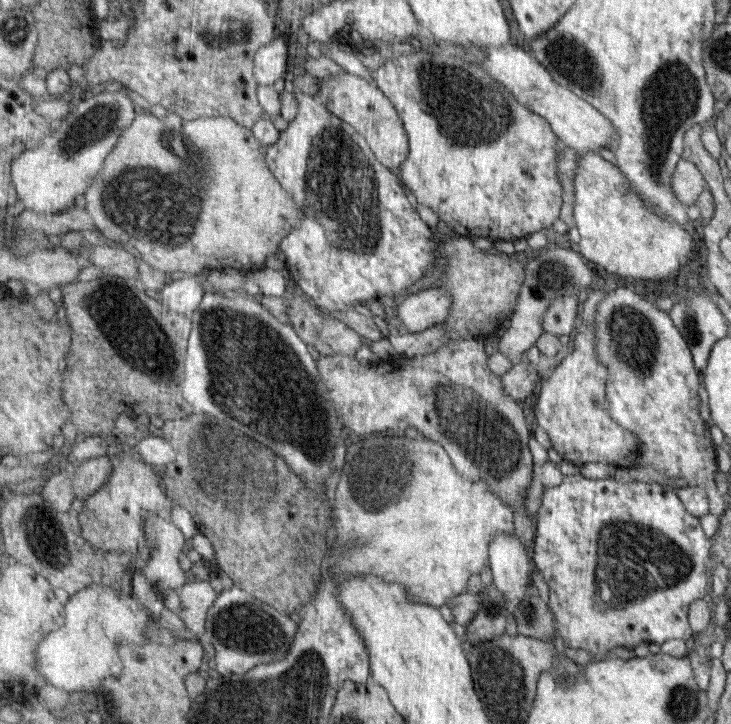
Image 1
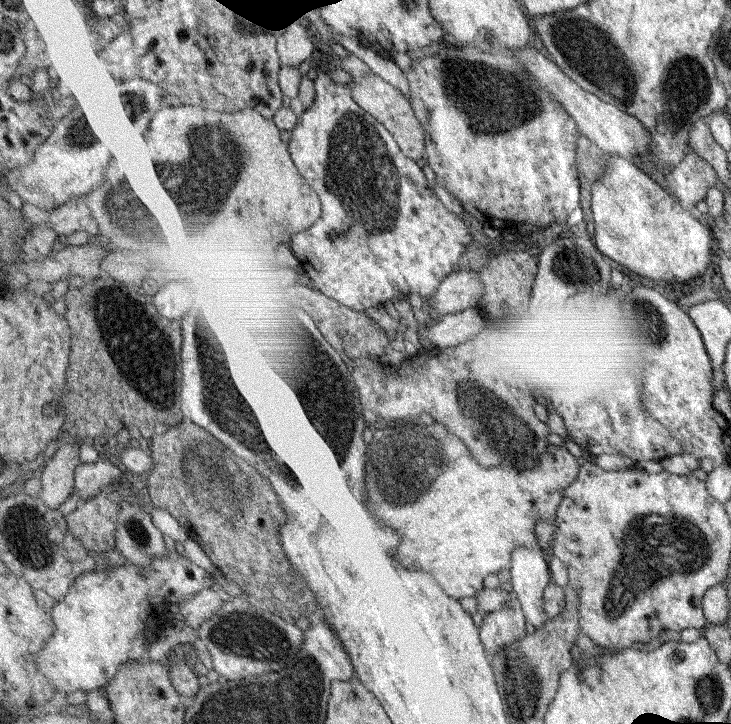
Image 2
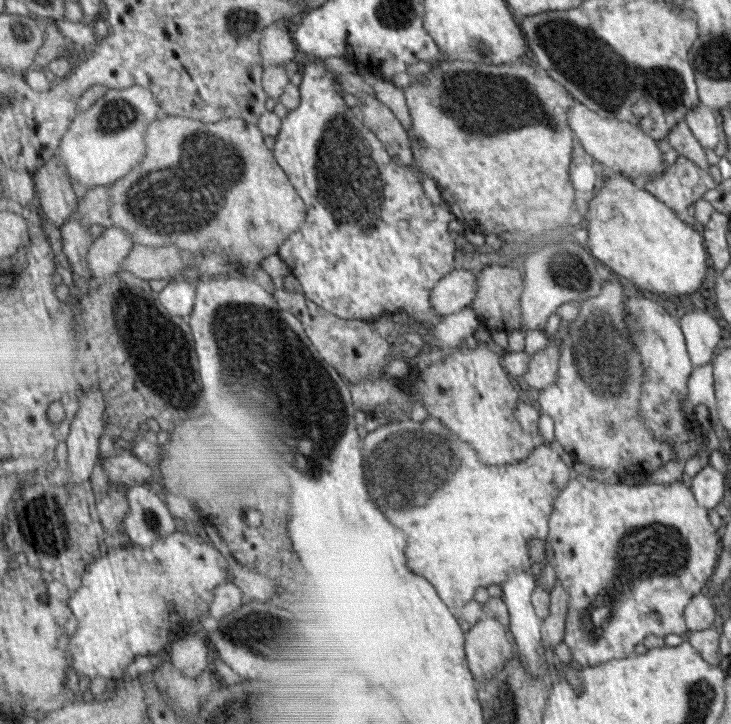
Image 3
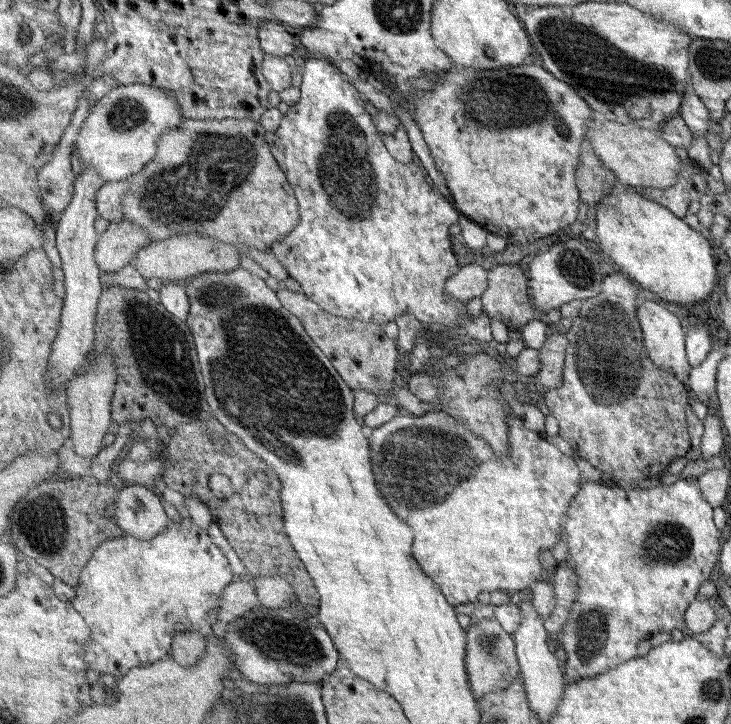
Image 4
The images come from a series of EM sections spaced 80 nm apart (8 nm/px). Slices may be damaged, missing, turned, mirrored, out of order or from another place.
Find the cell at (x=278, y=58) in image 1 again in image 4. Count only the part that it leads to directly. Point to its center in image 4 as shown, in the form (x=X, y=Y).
(x=276, y=41)

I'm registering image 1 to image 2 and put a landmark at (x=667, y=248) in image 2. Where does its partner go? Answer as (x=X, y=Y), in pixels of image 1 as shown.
(x=656, y=254)

